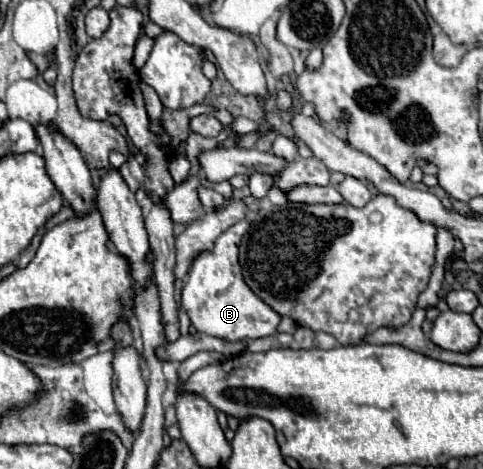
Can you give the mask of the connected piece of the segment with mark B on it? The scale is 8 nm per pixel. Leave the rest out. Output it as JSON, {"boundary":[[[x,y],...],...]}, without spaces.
{"boundary":[[[242,219],[242,223],[236,223],[234,227],[226,229],[214,243],[210,251],[202,251],[194,257],[188,279],[182,287],[182,307],[188,313],[192,325],[198,329],[198,333],[230,339],[230,341],[246,341],[246,339],[258,339],[268,337],[276,331],[280,323],[280,315],[250,291],[242,279],[242,269],[238,263],[238,243],[242,235],[248,232],[250,221]]]}

